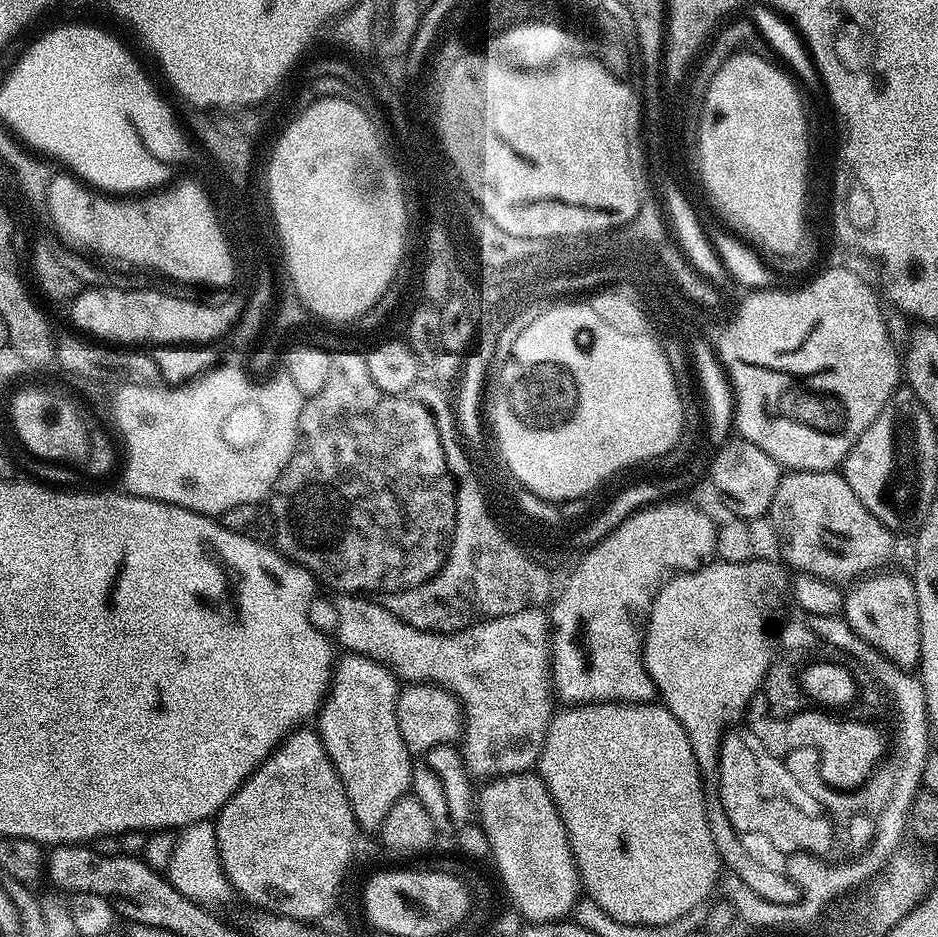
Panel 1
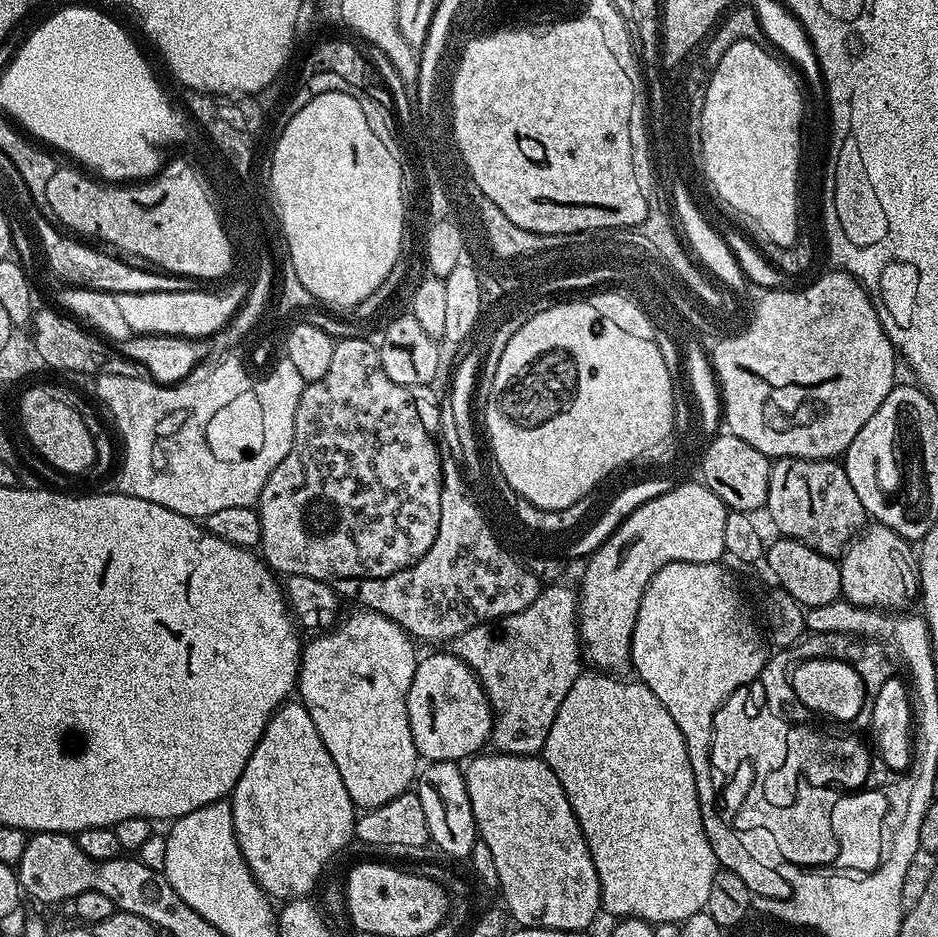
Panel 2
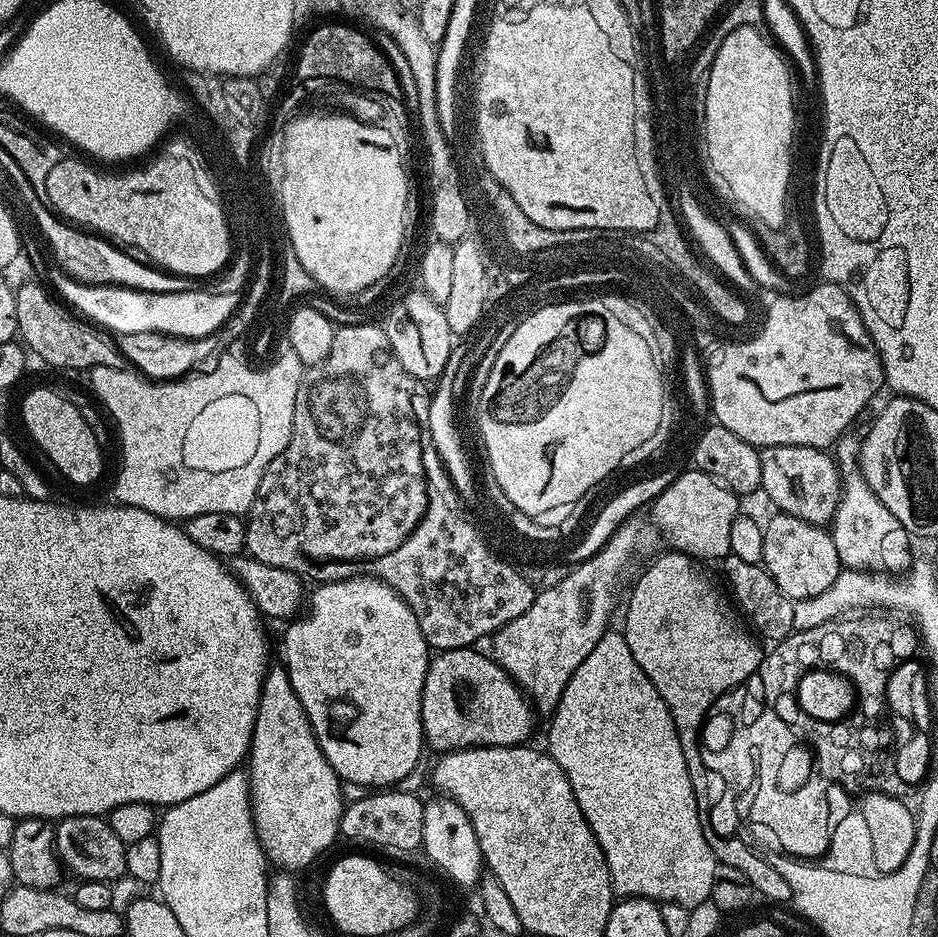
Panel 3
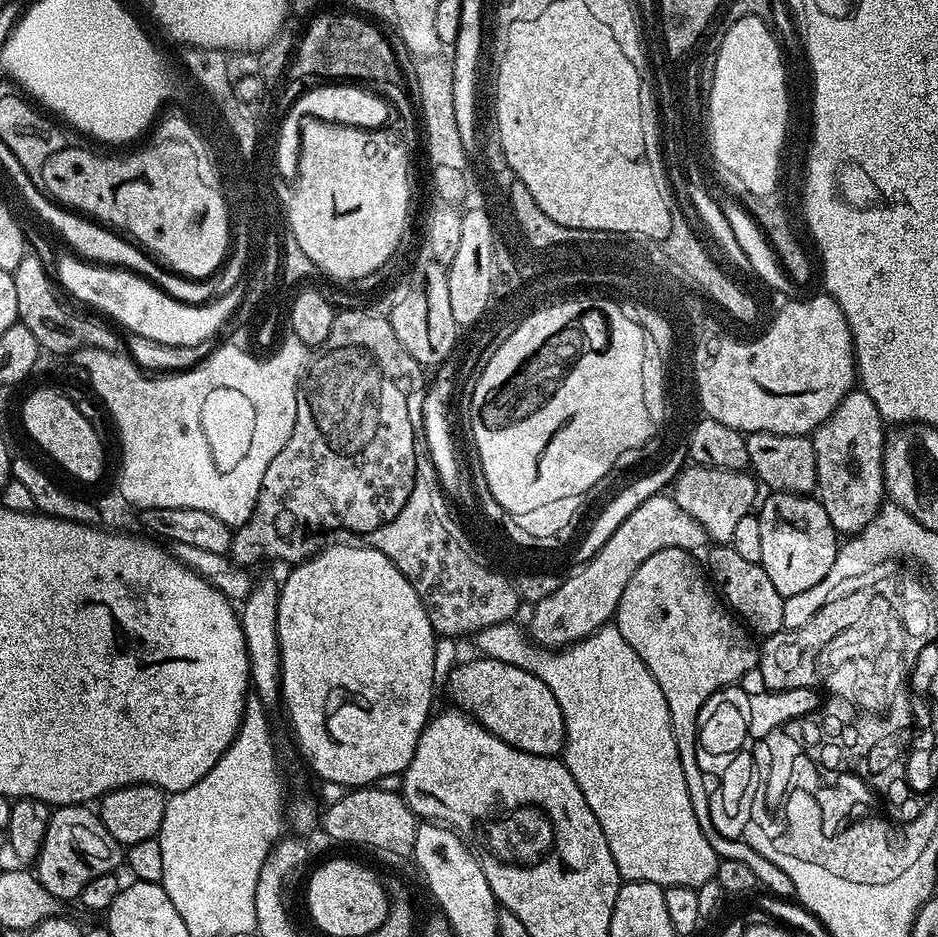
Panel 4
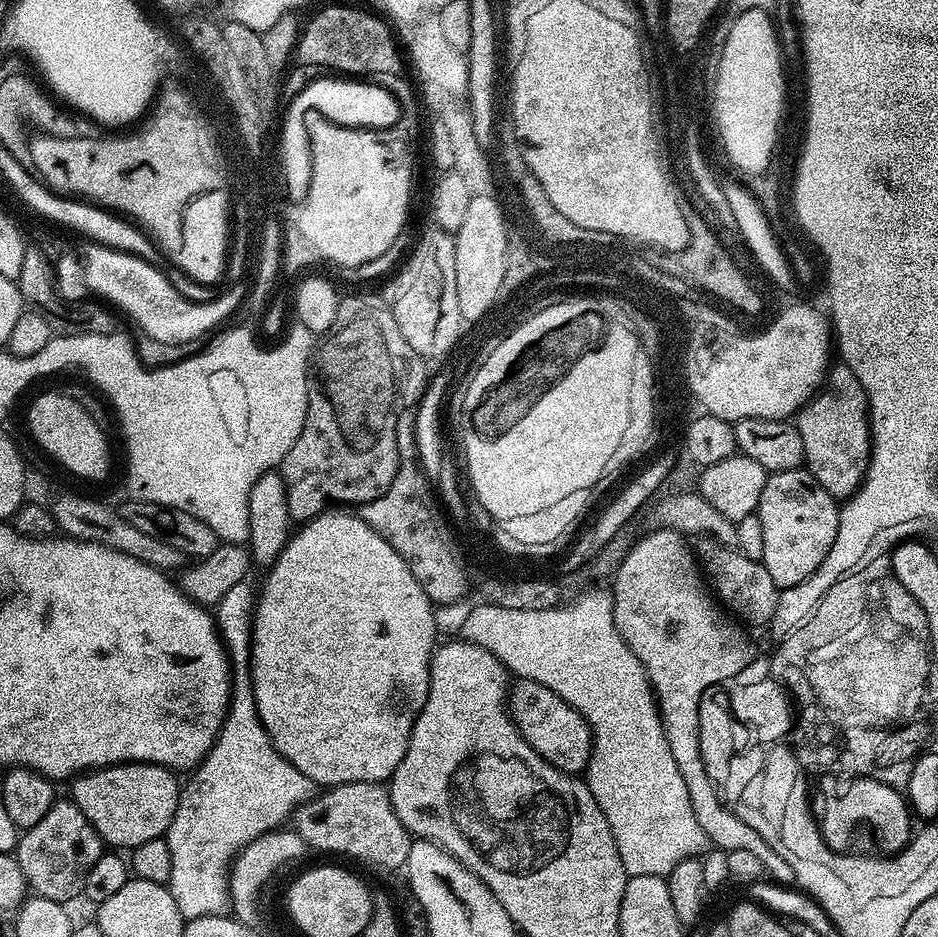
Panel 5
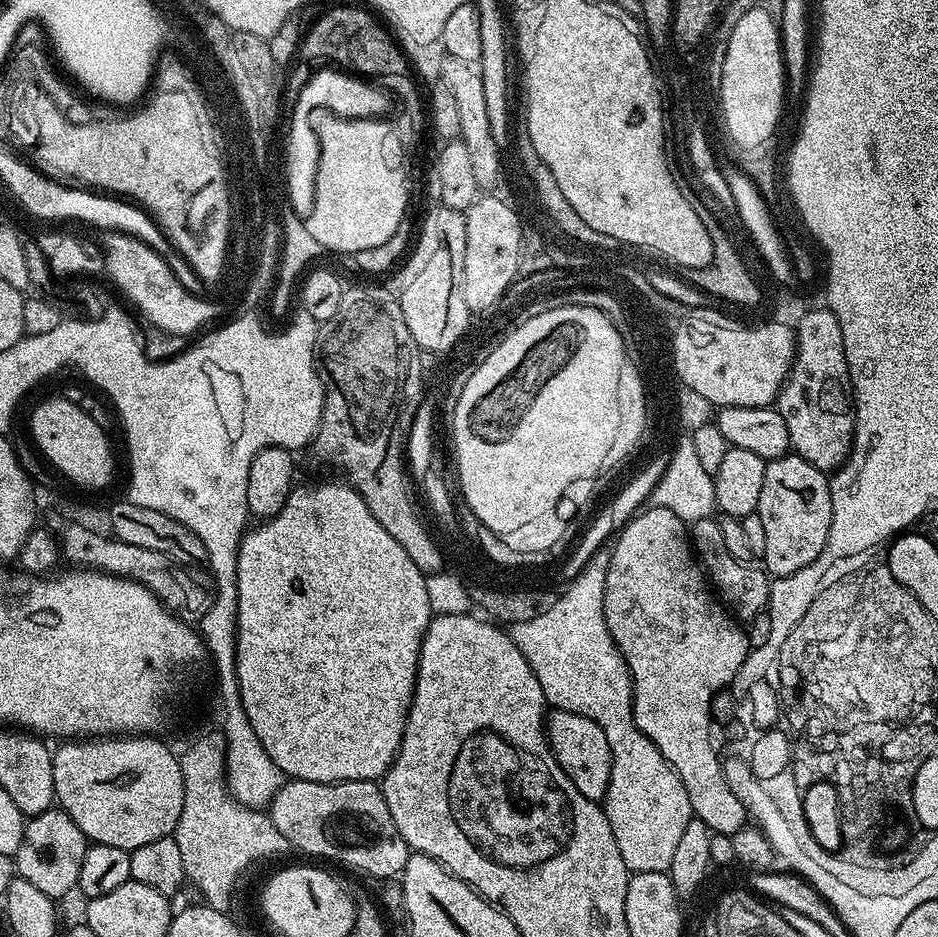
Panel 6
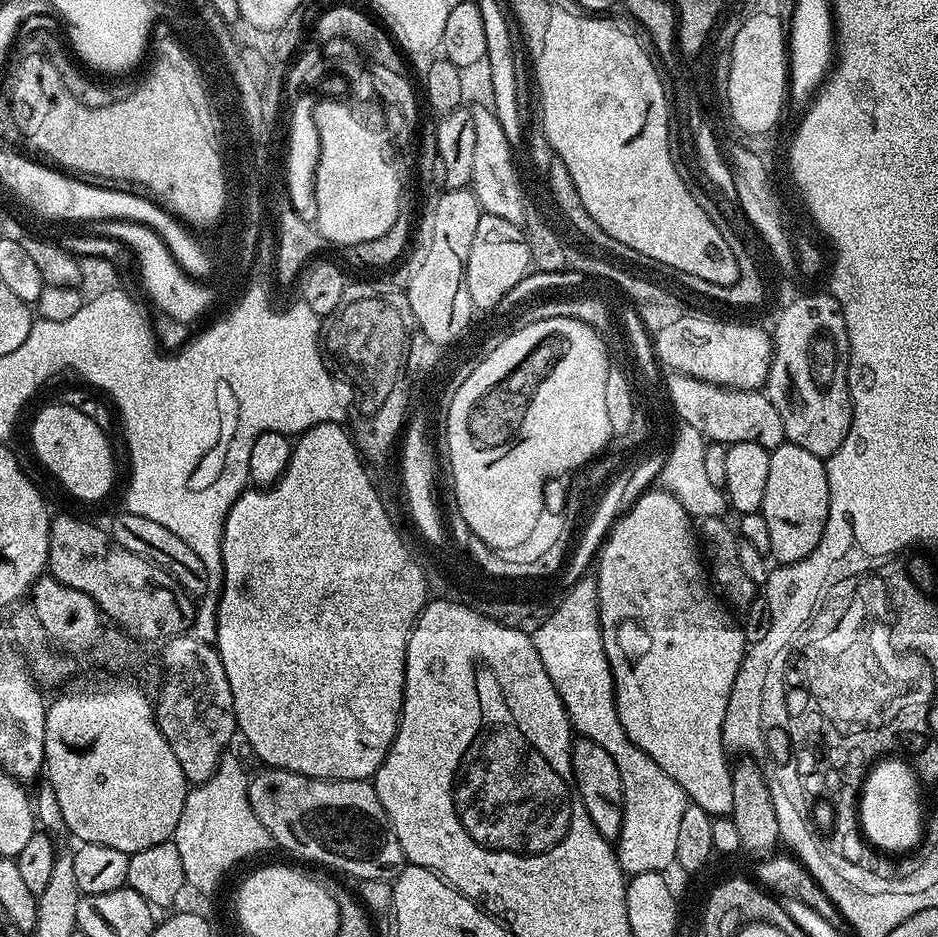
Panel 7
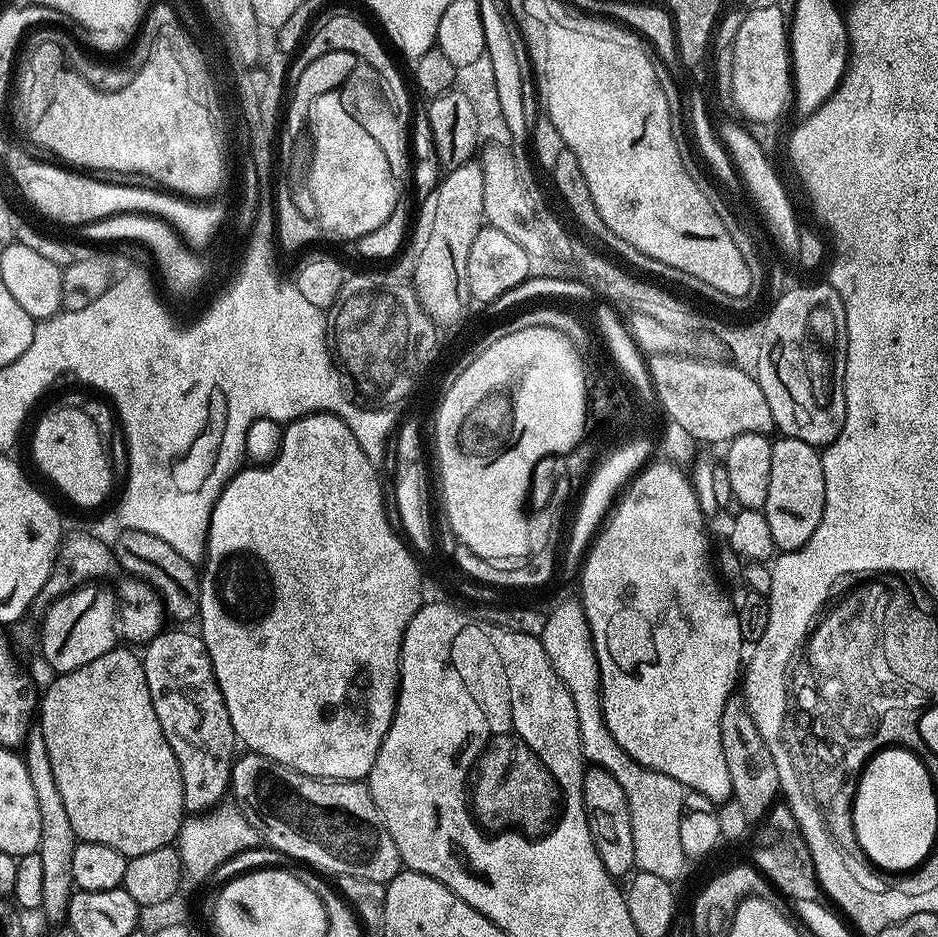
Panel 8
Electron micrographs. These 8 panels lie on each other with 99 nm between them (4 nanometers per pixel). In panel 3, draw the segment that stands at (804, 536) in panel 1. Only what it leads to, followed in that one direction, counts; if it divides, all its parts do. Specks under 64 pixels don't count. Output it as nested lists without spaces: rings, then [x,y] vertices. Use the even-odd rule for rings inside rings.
[[[770,444],[760,453],[760,488],[781,512],[789,512],[811,524],[827,525],[840,500],[840,469],[825,449],[798,444]]]

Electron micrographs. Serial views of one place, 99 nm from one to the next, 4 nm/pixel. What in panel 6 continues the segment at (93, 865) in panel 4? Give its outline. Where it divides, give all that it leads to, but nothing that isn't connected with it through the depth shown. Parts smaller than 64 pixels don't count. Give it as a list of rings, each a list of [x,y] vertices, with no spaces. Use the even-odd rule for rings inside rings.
[[[59,806],[50,807],[42,814],[31,817],[24,825],[22,842],[14,857],[17,877],[30,882],[30,886],[36,887],[37,890],[42,890],[42,894],[53,898],[64,896],[71,888],[75,889],[80,883],[82,858],[86,858],[89,843],[82,834],[82,830],[78,830],[78,826],[74,826],[74,820],[70,818],[70,814],[66,814],[64,809]]]

